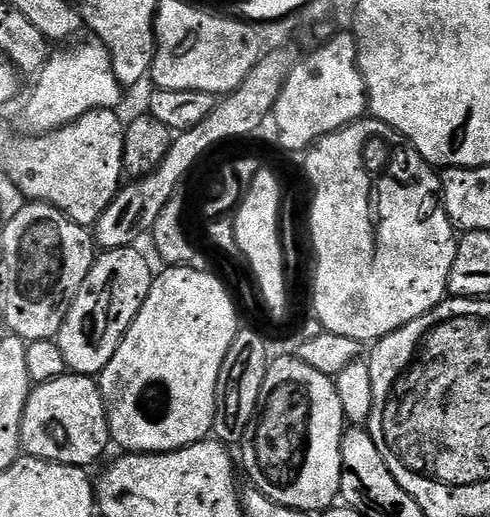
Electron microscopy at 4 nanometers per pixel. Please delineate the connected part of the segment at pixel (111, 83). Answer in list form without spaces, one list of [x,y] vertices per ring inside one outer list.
[[[91,41],[92,43],[72,43],[63,47],[58,47],[47,56],[45,67],[39,76],[39,83],[33,91],[28,103],[24,107],[22,119],[25,129],[29,134],[41,135],[50,133],[52,130],[58,129],[60,126],[74,122],[76,119],[83,117],[96,109],[116,109],[122,101],[122,92],[124,86],[118,79],[115,72],[114,61],[111,59],[110,52],[107,51],[105,45],[99,41]]]

